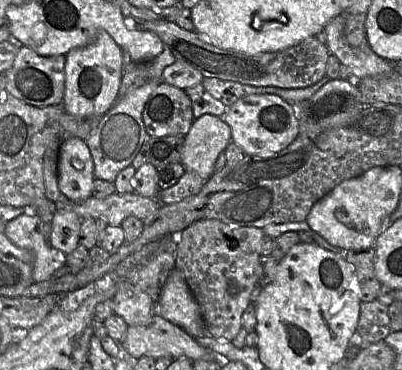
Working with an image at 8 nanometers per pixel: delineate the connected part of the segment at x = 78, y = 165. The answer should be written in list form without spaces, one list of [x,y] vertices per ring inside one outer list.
[[[63,139],[58,153],[58,186],[65,197],[74,203],[93,196],[94,162],[85,140]]]

